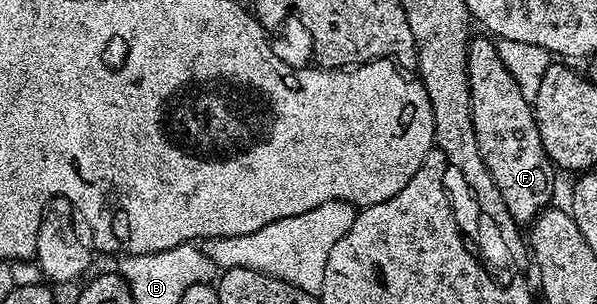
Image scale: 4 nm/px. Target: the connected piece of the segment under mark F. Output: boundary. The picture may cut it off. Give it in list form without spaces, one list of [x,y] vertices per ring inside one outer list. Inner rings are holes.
[[[473,37],[468,44],[468,75],[470,76],[470,92],[472,93],[472,115],[474,116],[474,136],[478,140],[478,152],[482,152],[482,160],[486,164],[486,168],[490,172],[490,176],[494,180],[494,184],[498,184],[498,192],[502,192],[502,200],[506,200],[506,208],[510,208],[510,216],[514,216],[514,220],[521,224],[530,224],[533,220],[549,209],[552,198],[552,185],[556,182],[557,171],[554,169],[552,162],[546,156],[546,148],[542,148],[542,136],[538,136],[538,124],[534,113],[533,103],[526,100],[526,96],[522,96],[522,91],[518,89],[518,84],[514,84],[514,76],[510,76],[506,64],[502,64],[502,60],[496,51],[496,42],[491,37],[484,38]]]

